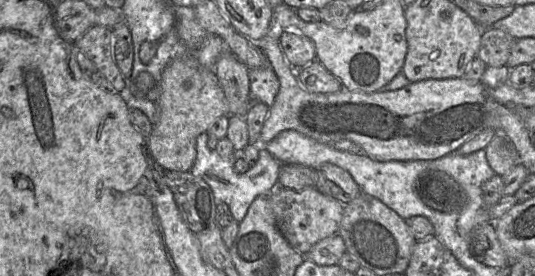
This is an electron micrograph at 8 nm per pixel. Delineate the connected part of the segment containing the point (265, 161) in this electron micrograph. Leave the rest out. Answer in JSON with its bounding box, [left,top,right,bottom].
[190,133,281,223]

